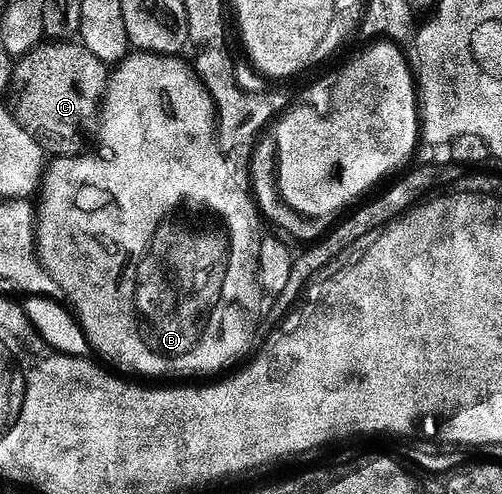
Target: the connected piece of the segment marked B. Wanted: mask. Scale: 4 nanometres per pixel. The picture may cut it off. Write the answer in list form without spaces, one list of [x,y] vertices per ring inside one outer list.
[[[134,51],[116,65],[116,68],[108,73],[105,98],[99,105],[101,156],[78,154],[50,159],[41,179],[41,201],[35,204],[37,257],[41,259],[47,274],[51,274],[55,286],[59,286],[61,296],[73,303],[71,312],[81,325],[90,349],[94,353],[97,351],[106,365],[114,364],[109,366],[114,369],[122,368],[125,372],[138,372],[141,376],[201,376],[204,372],[220,373],[230,367],[228,364],[236,356],[244,357],[250,351],[249,343],[253,340],[257,319],[263,316],[263,293],[257,282],[255,247],[259,231],[257,232],[253,225],[259,220],[259,212],[244,187],[241,189],[237,184],[224,184],[221,181],[221,168],[217,165],[221,156],[213,146],[215,126],[212,122],[210,97],[190,71],[187,72],[180,60],[177,56],[158,56],[156,53]]]

